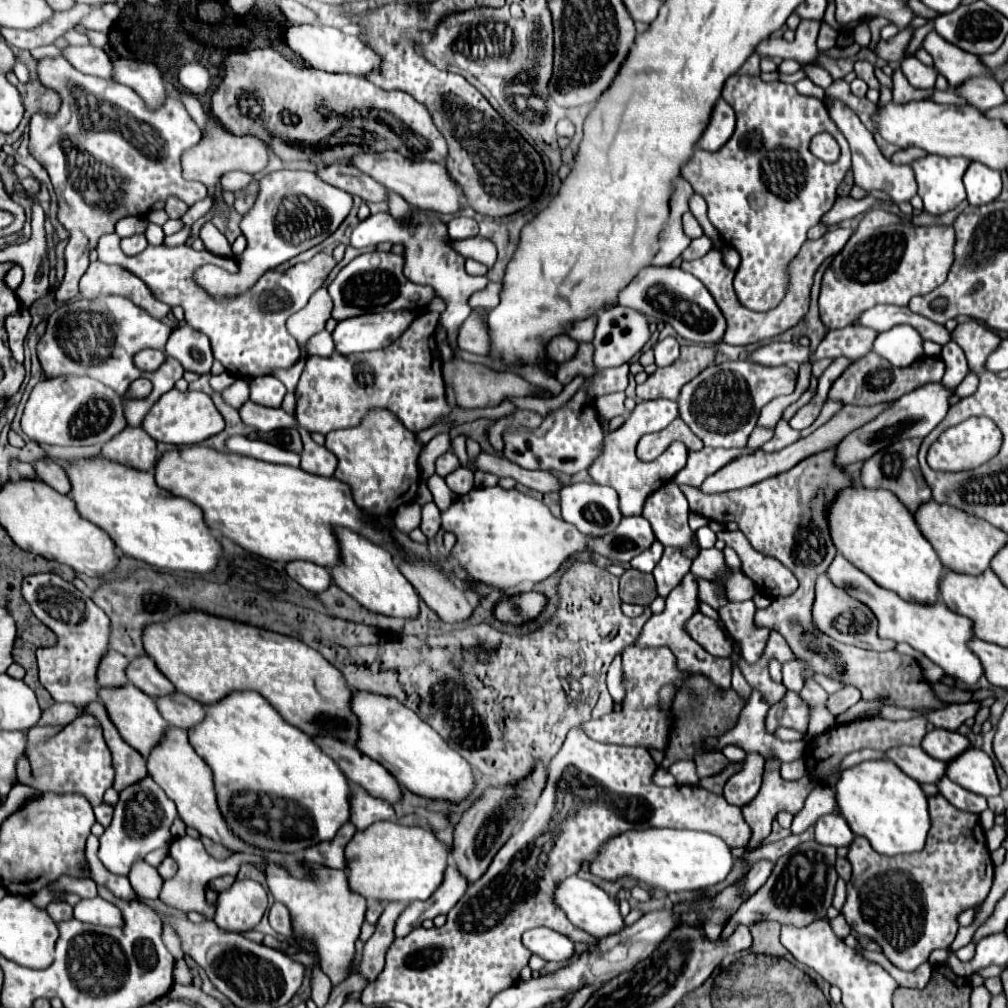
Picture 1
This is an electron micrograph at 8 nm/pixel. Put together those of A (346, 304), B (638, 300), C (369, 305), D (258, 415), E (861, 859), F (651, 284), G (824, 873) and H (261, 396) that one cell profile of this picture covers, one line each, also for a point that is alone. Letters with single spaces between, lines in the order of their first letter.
A C
B F
D
E
G
H

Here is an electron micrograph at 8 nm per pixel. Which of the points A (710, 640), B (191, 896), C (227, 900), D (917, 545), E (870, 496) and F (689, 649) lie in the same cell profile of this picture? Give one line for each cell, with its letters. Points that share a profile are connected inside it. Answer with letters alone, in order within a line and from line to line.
A
B
C
D E
F

